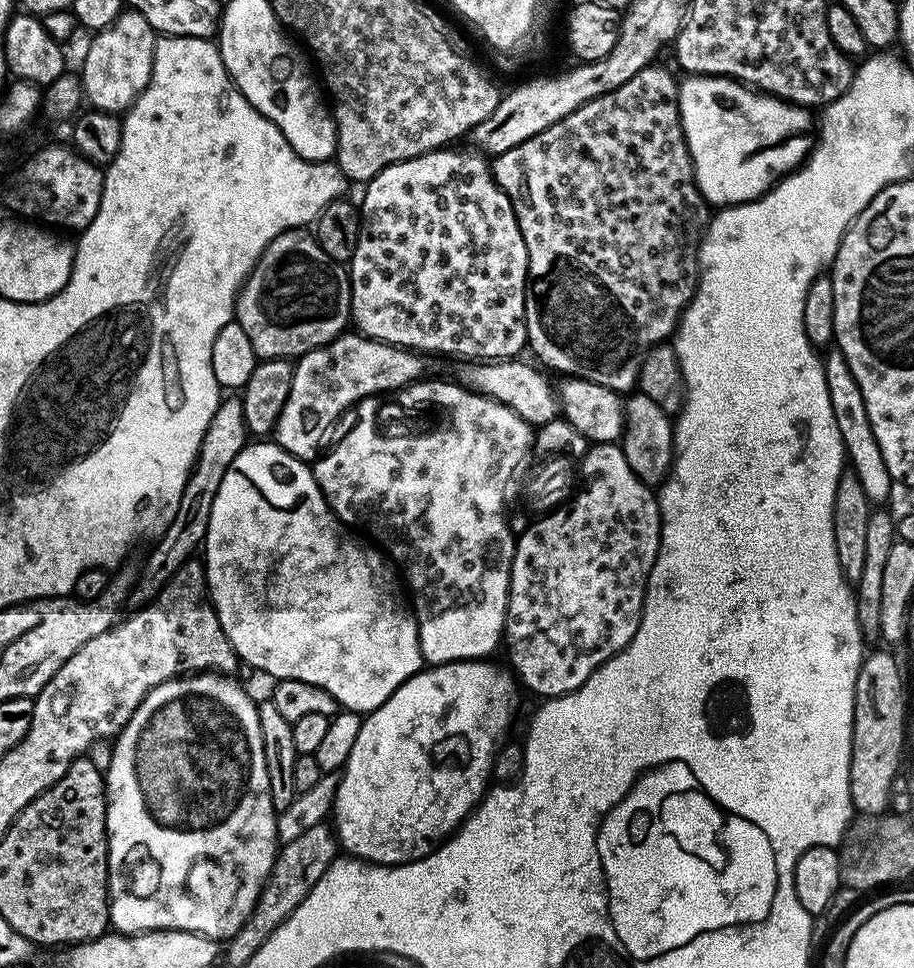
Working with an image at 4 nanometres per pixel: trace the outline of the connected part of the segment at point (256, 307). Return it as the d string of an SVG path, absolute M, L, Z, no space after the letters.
M293 227L271 240L260 261L252 267L252 273L237 295L234 320L242 326L242 330L246 330L250 346L254 346L254 354L260 360L292 360L305 356L315 348L325 348L337 336L343 336L351 315L352 281L349 269L324 253L311 231Z

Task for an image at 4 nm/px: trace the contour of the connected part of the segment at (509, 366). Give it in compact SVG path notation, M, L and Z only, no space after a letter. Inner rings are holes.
M523 359L490 360L487 362L464 362L459 366L455 383L476 393L477 396L489 396L491 400L498 401L502 406L509 408L518 418L522 418L529 426L539 426L557 419L561 415L560 401L555 387L548 385L548 380L543 376L535 363L523 364Z

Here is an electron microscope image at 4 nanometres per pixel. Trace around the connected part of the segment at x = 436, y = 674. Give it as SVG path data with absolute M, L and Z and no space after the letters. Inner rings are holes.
M487 659L455 660L449 664L425 667L402 686L398 686L396 693L385 704L378 706L373 712L363 717L362 730L358 730L354 750L350 750L350 758L342 769L334 805L336 839L339 847L343 851L344 848L348 851L345 853L349 857L367 860L381 866L408 864L411 860L420 860L430 855L435 848L439 848L472 815L476 805L484 799L486 789L489 787L488 775L492 772L492 759L496 756L496 747L499 746L500 739L507 734L508 727L512 724L512 715L516 712L516 688L518 689L517 677L511 671L503 672L498 665L488 663L492 662Z

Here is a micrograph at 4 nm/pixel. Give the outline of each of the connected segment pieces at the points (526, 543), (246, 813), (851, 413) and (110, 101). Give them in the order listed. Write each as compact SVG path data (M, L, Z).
M619 443L592 444L583 453L584 461L579 462L578 472L582 477L592 476L584 484L580 493L577 491L571 497L569 508L557 507L547 514L541 515L541 520L536 520L524 533L519 533L516 541L516 553L512 559L512 573L510 574L510 586L508 587L508 613L504 615L503 643L508 644L508 660L511 671L518 677L519 683L524 684L532 692L537 692L540 698L565 696L568 692L578 690L610 658L625 648L634 638L634 634L640 625L640 615L644 612L644 591L648 588L650 570L656 561L656 555L660 549L660 502L657 493L649 485L644 484L630 470L630 462L626 462L626 454Z
M214 671L197 672L167 680L134 710L130 722L121 728L115 737L110 758L110 770L106 773L106 799L108 813L108 918L111 927L120 934L158 932L162 928L173 928L183 932L197 932L217 942L227 941L246 922L252 907L264 889L268 875L275 866L278 855L276 833L277 810L270 798L270 774L266 770L266 750L262 746L262 728L258 726L258 704L231 675Z
M838 350L829 351L823 357L822 365L826 374L826 390L830 390L830 407L834 409L834 422L838 422L838 434L842 434L844 451L851 471L856 473L866 498L873 506L884 506L892 496L894 481L890 470L886 470L886 458L882 458L882 449L878 447L878 438L874 438L874 426L870 426L870 414L866 414L866 401L862 399L862 390L858 390L858 381L850 374L846 358Z
M125 10L109 28L103 28L91 39L84 52L84 72L79 73L85 101L97 112L123 114L144 93L152 80L158 34L140 12Z

